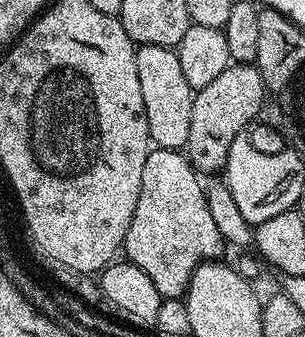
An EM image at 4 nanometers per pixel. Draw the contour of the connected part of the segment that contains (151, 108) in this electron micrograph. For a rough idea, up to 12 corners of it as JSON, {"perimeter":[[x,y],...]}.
{"perimeter":[[136,48],[154,148],[188,144],[194,89],[176,50]]}

